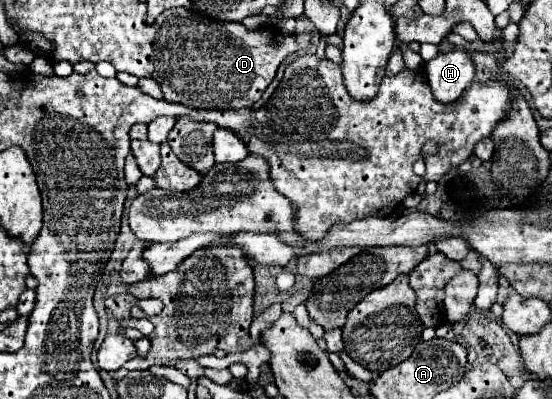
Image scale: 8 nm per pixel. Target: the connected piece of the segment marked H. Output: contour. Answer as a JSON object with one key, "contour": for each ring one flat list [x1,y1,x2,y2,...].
{"contour":[[455,47,449,53,439,53,425,65,425,69,433,97,443,105,455,103,471,81,475,81,473,61,461,47]]}

